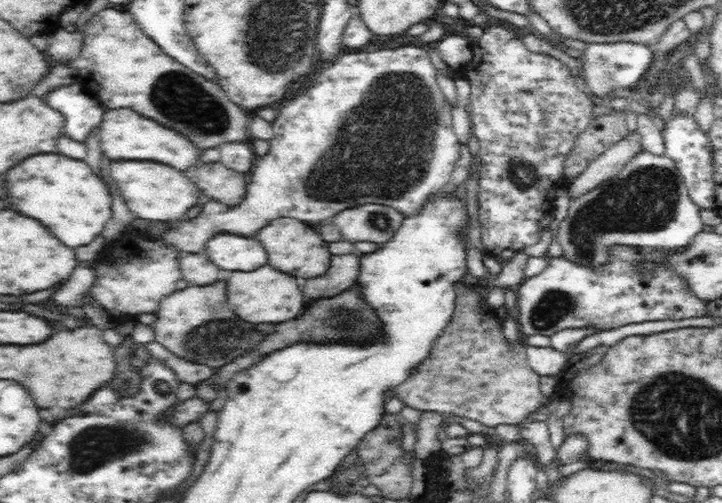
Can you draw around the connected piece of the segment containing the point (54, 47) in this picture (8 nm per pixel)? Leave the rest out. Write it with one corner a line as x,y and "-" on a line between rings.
57,28
54,32
47,35
47,57
53,60
74,58
82,50
86,30
68,32
64,28

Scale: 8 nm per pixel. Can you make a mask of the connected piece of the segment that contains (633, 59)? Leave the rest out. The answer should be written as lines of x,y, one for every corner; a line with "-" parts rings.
588,44
590,48
579,58
584,62
584,73
580,78
583,88
590,88
600,94
619,86
636,86
648,68
653,49
638,44

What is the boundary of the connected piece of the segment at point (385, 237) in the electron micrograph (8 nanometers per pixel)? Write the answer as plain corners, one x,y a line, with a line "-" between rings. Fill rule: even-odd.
366,204
360,208
343,210
334,220
344,242
375,242
377,245
394,242
404,222
405,214
380,204

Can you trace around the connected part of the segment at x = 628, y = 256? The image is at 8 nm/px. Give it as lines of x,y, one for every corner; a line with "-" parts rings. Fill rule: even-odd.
619,247
618,250
614,252
612,256
611,262
604,264
602,266
602,272
593,272
593,269
590,268
580,268
575,264
569,263
567,260
564,260
562,257
556,257
550,260
549,265
538,275
532,278
525,278
522,280
519,285
515,288
517,295
517,306
515,312
515,318
518,322
518,330
520,335
527,339
530,336
554,336
554,334
558,334
558,332
562,332
562,330
568,330
568,328
580,328
583,326
594,325
600,327
608,327
610,328
618,328
624,326
625,324
636,324
636,322
652,322
652,320
680,320
683,318
690,318
692,316
699,316
701,310
705,303
701,303
699,300
696,300
693,296
690,296
683,290
683,286
679,280
674,279
671,271
668,271
666,268
660,268
659,271
656,271
654,274
655,279
648,279
647,283
643,286
640,286
640,276
635,274
635,270
633,270
632,266
626,266
628,262
633,262
634,259
639,259
640,256
644,256
646,252
656,252
653,250
640,250
638,248
624,248

